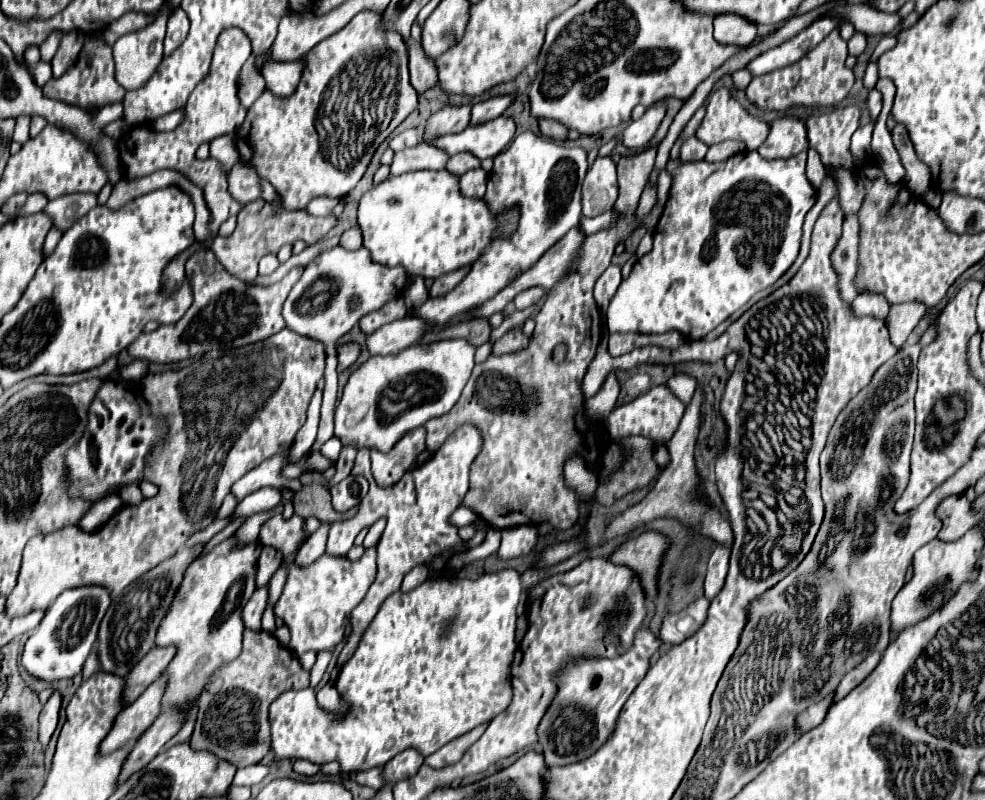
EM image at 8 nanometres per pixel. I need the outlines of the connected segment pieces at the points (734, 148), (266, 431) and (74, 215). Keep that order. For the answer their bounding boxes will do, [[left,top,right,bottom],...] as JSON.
[[704,142,746,162],[6,328,324,616],[44,194,96,232]]

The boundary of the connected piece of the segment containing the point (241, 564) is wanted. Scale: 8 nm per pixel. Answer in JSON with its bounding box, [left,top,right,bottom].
[156,536,264,748]

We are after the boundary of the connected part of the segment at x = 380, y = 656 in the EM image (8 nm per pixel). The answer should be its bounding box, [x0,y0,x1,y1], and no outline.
[270,570,522,774]

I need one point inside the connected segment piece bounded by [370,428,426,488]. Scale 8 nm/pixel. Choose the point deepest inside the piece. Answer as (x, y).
(387, 469)

